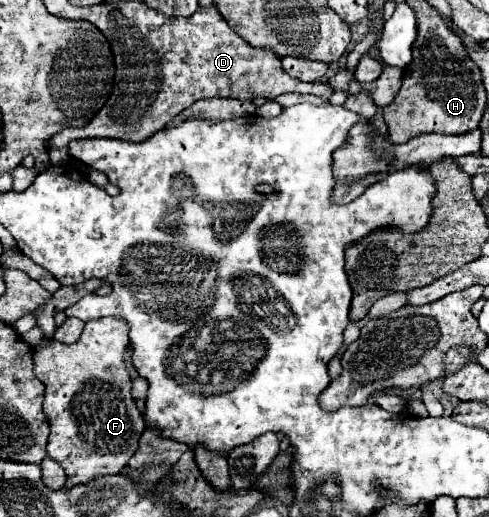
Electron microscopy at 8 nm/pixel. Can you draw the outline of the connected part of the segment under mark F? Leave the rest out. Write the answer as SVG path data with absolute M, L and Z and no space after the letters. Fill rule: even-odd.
M102 317L88 321L76 343L66 345L52 339L34 351L34 373L46 385L44 413L50 423L48 457L64 467L68 475L66 487L86 483L86 479L92 479L96 475L120 473L138 449L138 439L144 433L146 423L144 413L138 409L132 397L132 377L128 375L124 361L128 345L128 323L118 317Z

